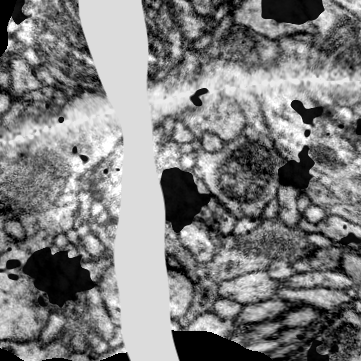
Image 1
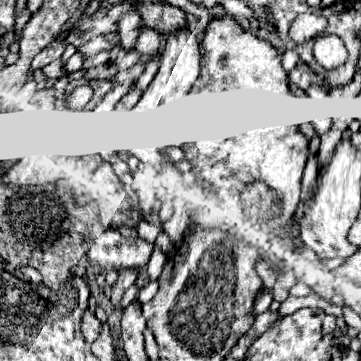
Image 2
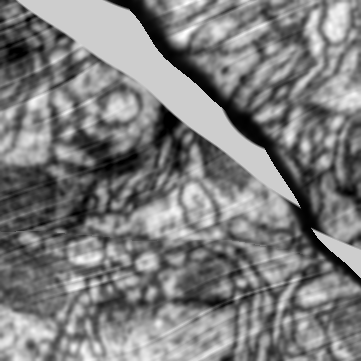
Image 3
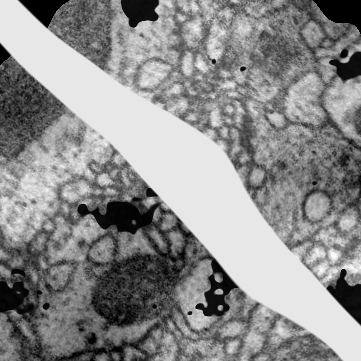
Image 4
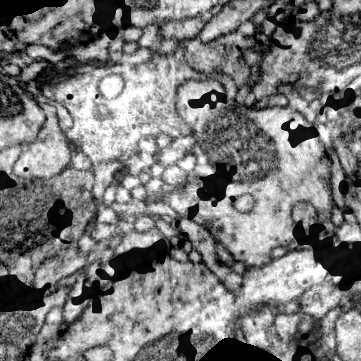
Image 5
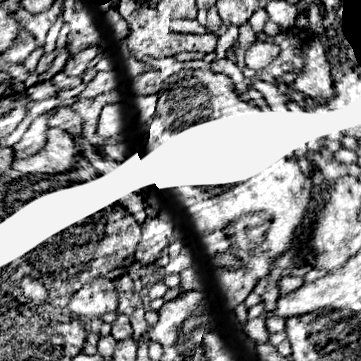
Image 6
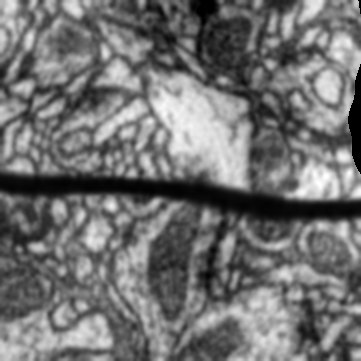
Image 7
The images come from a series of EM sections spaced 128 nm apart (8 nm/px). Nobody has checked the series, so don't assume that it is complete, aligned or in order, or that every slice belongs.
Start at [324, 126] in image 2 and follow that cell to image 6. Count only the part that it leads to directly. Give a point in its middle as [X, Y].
[330, 170]

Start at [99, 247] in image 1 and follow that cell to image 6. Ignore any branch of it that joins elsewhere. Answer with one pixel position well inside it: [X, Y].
[34, 141]

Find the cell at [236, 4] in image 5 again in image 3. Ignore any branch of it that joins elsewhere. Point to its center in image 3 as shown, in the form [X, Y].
[253, 31]

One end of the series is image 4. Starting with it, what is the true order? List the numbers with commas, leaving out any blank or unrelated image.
4, 5, 3, 6, 2, 7, 1

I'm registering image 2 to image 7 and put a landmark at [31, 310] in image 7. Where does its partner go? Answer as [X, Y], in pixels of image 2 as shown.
[64, 312]

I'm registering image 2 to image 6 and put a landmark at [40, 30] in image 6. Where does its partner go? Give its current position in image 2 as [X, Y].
[5, 6]

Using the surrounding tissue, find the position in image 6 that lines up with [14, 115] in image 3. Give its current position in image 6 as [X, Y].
[29, 129]

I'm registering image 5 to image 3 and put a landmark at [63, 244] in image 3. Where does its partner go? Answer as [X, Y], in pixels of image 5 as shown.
[37, 265]

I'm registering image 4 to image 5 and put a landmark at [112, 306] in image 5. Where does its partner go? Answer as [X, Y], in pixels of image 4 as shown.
[155, 52]

